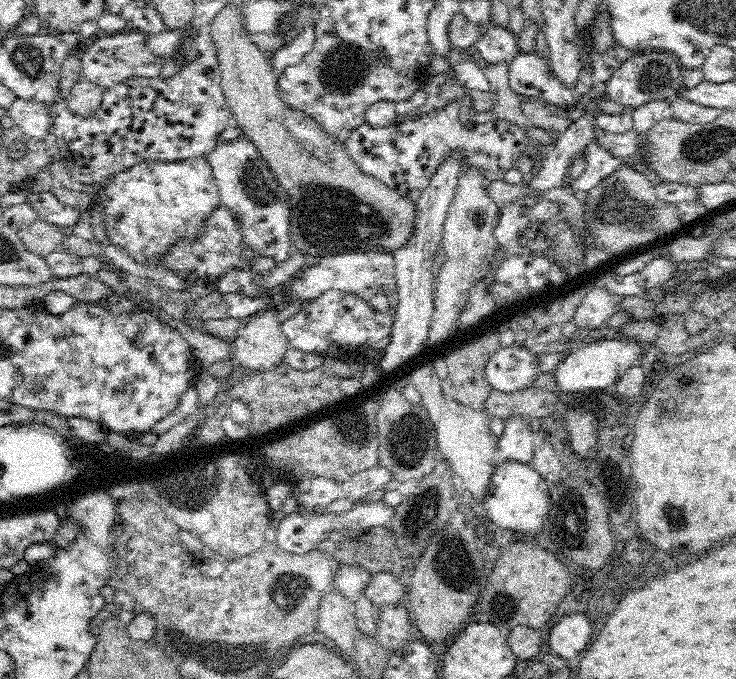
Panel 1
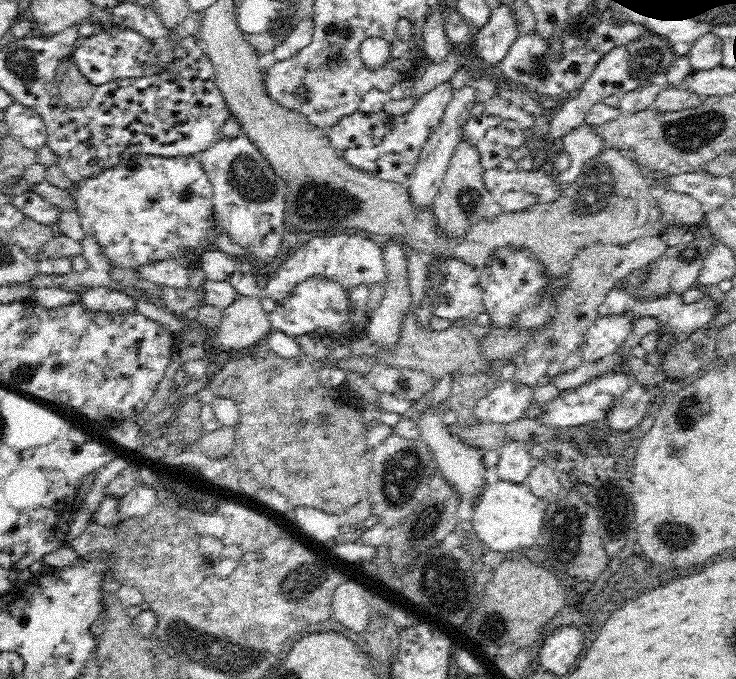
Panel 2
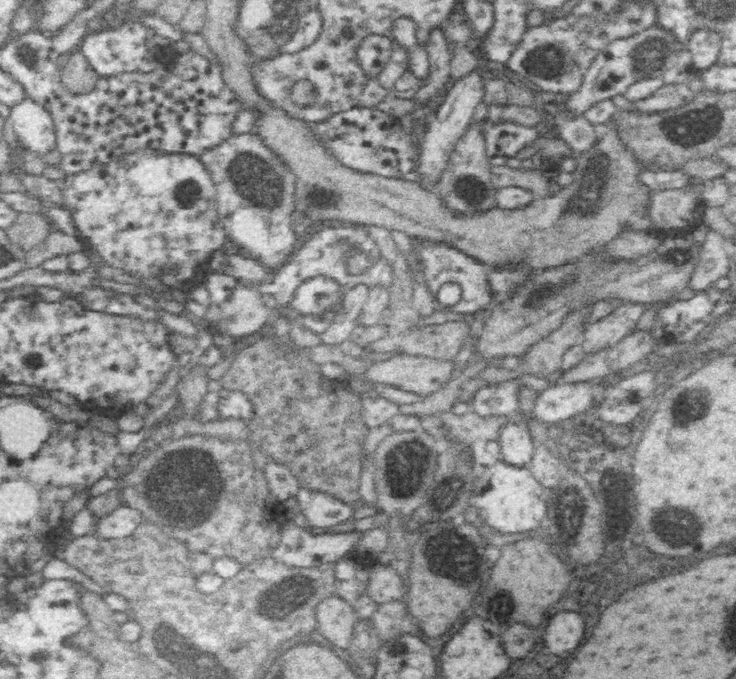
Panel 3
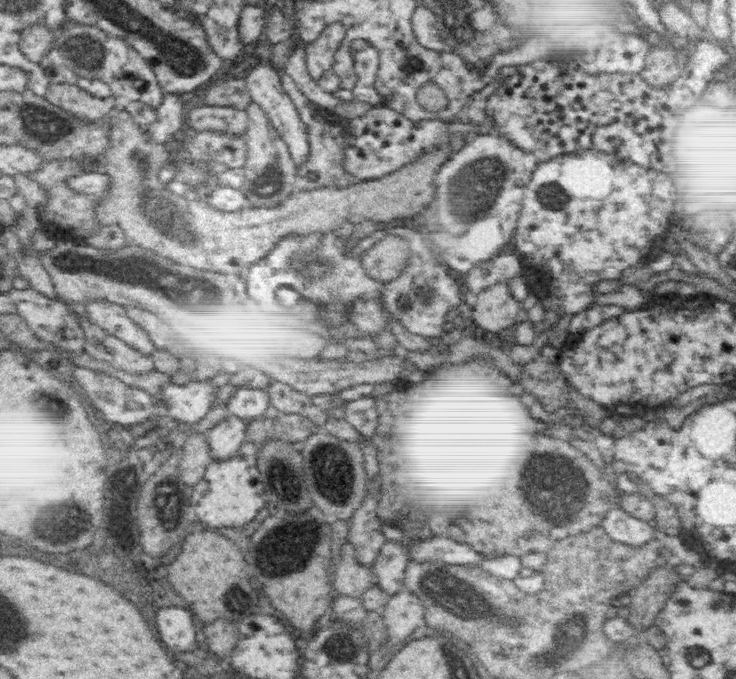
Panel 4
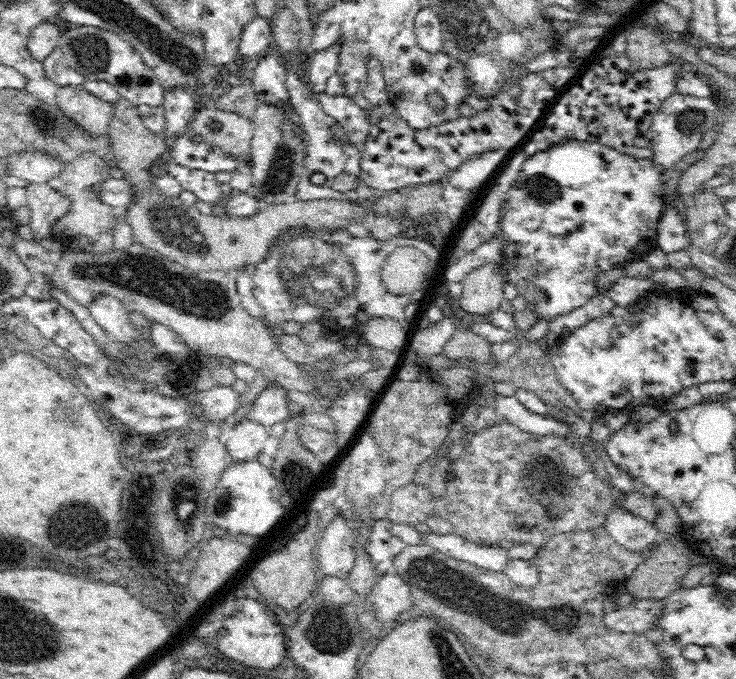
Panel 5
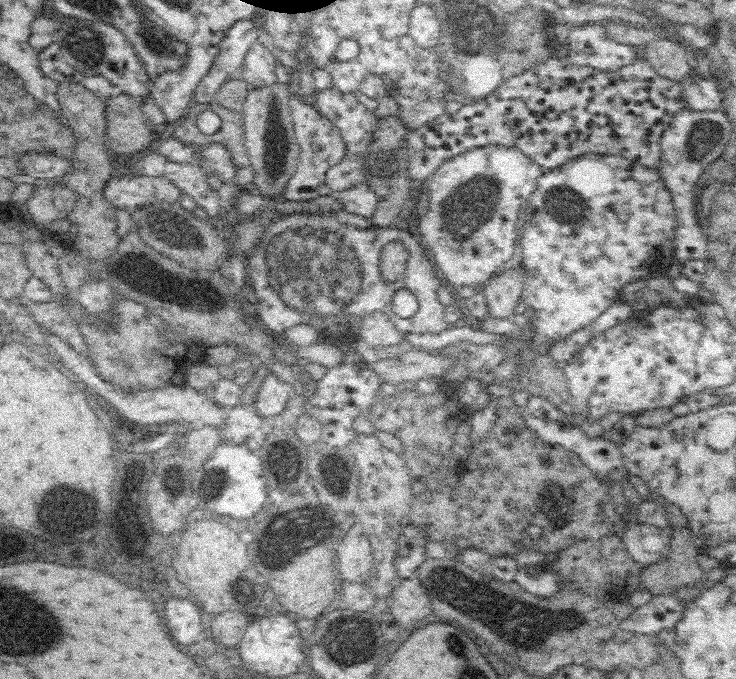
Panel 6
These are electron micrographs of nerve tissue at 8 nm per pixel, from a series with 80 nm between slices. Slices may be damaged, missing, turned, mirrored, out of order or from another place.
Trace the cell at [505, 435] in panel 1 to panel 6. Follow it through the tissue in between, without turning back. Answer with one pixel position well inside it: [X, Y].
[243, 421]

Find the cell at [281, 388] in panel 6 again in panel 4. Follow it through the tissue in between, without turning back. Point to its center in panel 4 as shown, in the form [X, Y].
[248, 403]

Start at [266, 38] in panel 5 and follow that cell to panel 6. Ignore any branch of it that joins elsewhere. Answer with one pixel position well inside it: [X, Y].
[237, 39]

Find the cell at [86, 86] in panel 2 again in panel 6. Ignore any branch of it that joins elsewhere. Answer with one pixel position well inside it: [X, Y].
[668, 59]

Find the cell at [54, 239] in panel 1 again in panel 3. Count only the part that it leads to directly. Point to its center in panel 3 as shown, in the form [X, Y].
[28, 229]

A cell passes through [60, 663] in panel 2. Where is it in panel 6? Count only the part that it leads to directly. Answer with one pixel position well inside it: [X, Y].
[717, 639]

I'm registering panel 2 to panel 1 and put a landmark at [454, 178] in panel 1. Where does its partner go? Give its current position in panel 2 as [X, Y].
[444, 164]

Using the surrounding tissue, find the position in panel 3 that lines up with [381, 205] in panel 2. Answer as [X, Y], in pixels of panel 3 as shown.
[385, 199]

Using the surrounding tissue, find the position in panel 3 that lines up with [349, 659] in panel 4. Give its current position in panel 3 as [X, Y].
[386, 659]

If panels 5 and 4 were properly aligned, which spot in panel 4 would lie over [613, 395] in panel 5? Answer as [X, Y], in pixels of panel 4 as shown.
[619, 399]

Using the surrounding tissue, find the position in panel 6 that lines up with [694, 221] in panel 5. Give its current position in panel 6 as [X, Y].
[706, 230]

